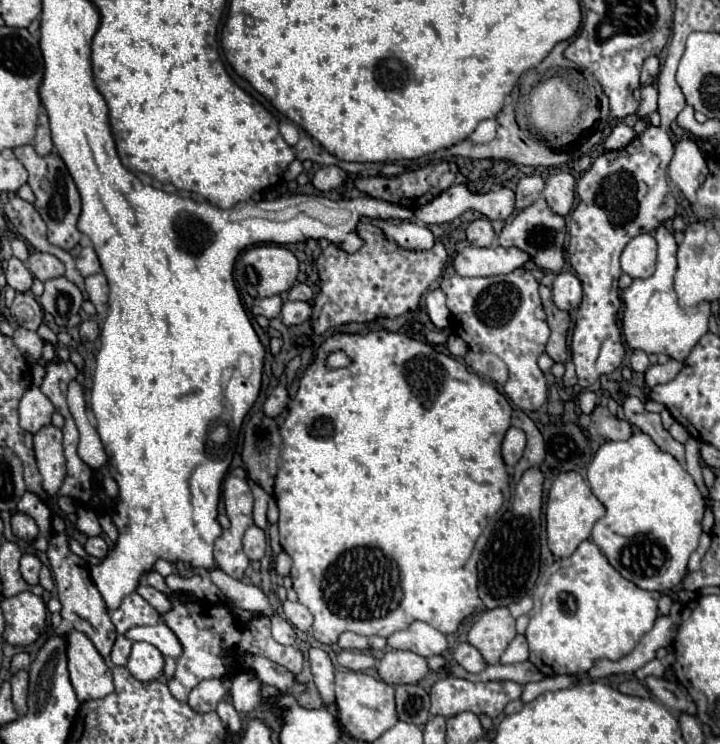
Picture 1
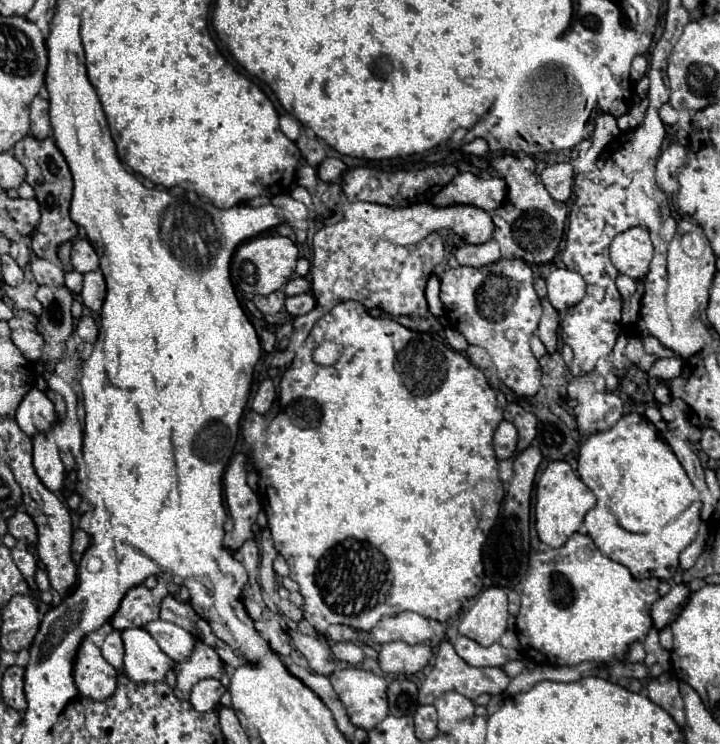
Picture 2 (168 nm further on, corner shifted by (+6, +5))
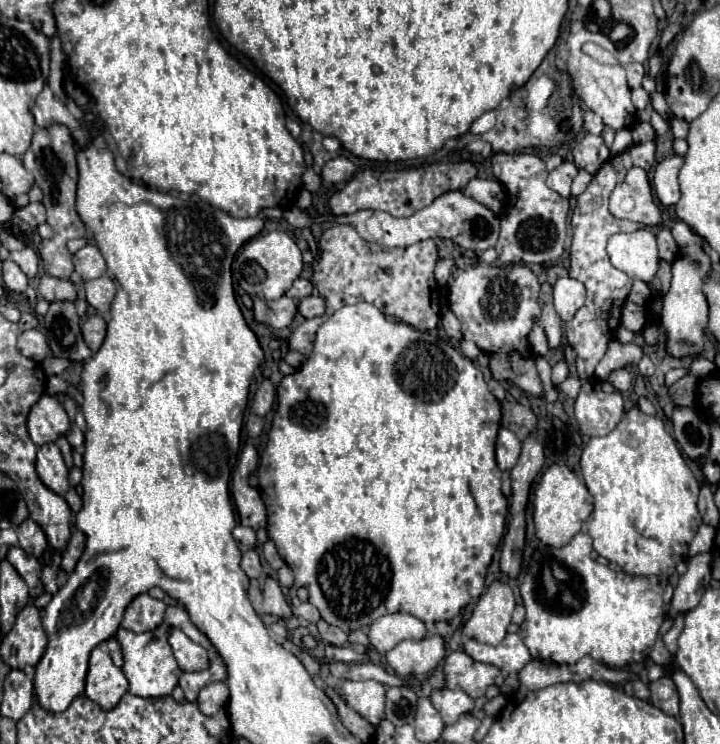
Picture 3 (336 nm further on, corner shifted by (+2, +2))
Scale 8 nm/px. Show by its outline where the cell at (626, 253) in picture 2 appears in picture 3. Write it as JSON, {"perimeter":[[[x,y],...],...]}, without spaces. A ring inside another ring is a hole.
{"perimeter":[[[651,229],[613,235],[609,239],[607,253],[611,257],[611,263],[633,281],[639,279],[651,283],[659,269],[657,243]]]}

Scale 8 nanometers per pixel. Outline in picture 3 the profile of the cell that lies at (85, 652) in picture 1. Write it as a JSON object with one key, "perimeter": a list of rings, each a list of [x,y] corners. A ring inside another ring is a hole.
{"perimeter":[[[99,647],[89,657],[89,671],[85,681],[85,695],[101,709],[111,709],[127,693],[129,685],[119,667],[113,665],[109,653]]]}

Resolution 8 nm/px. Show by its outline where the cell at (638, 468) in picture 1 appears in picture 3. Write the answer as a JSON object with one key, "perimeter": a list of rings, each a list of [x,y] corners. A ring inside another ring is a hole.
{"perimeter":[[[633,407],[609,435],[593,437],[587,443],[581,455],[581,475],[593,495],[595,509],[587,519],[587,531],[595,551],[631,575],[661,575],[665,571],[667,575],[675,575],[675,565],[685,559],[689,543],[701,525],[697,511],[699,481],[683,461],[665,423]]]}

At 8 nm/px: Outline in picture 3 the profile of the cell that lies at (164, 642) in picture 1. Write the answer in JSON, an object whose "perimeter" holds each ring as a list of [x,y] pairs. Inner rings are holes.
{"perimeter":[[[169,627],[169,645],[181,671],[201,671],[209,665],[209,653],[193,643],[179,627]]]}

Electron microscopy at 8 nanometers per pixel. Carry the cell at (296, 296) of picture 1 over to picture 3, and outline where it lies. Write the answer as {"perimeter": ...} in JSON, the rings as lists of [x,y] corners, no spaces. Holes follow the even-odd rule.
{"perimeter":[[[297,279],[293,287],[287,291],[287,297],[293,297],[293,301],[301,301],[303,297],[309,297],[313,293],[313,285],[307,279]]]}

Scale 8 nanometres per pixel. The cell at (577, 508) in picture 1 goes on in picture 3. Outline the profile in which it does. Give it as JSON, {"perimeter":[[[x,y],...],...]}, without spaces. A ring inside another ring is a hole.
{"perimeter":[[[556,463],[543,473],[533,497],[533,521],[537,529],[537,537],[551,547],[565,547],[575,533],[581,531],[581,525],[593,511],[593,497],[587,491],[585,483],[565,465]]]}

